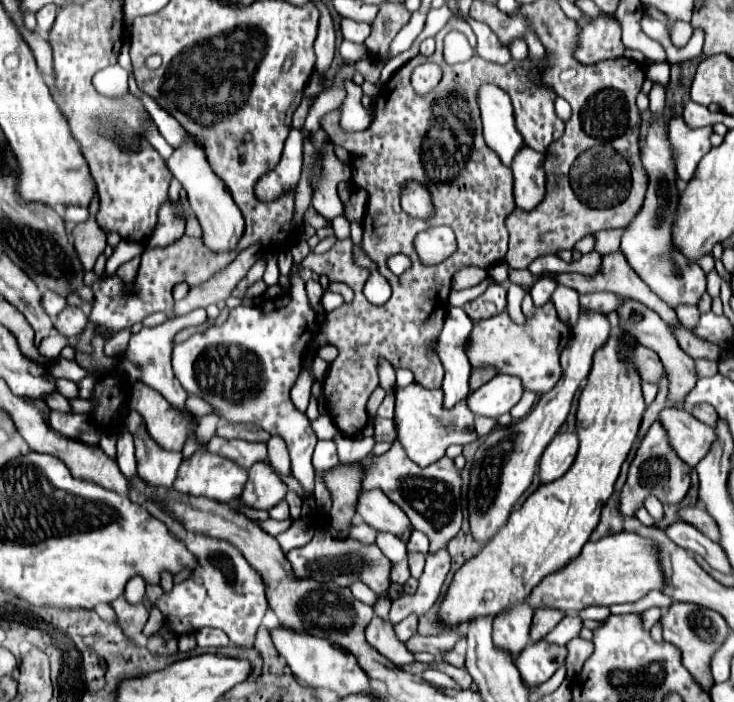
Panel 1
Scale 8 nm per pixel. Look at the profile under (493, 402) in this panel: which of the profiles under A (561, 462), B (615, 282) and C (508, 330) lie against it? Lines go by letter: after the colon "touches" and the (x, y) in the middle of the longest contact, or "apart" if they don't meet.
A: apart
B: apart
C: touches (515, 376)

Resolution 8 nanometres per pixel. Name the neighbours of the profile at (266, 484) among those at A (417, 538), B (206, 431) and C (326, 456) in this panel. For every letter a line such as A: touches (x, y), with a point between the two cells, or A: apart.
A: apart
B: apart
C: apart

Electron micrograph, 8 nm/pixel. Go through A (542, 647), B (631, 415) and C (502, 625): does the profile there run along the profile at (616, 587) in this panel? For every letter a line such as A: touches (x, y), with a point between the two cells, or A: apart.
A: apart
B: touches (559, 570)
C: touches (530, 605)

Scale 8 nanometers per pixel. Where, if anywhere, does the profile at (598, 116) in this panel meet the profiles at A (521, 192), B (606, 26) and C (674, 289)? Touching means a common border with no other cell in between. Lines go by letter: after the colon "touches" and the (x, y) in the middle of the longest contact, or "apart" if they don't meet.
A: touches (544, 192)
B: touches (597, 61)
C: touches (645, 189)

